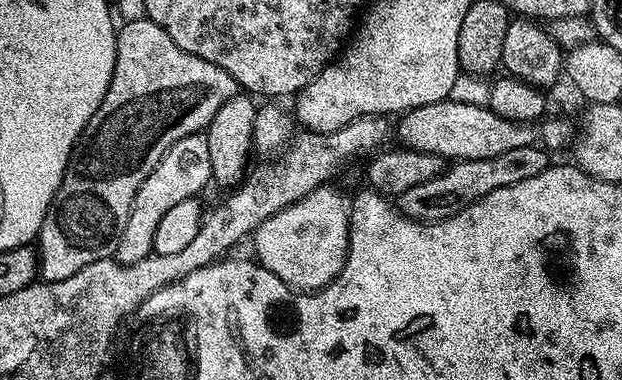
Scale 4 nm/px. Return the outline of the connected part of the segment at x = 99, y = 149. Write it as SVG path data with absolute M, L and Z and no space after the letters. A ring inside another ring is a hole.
M146 16L138 20L124 22L116 32L114 72L110 84L106 88L106 96L102 96L102 104L98 104L94 116L90 116L86 128L80 133L80 139L76 141L76 147L73 148L72 155L68 158L68 167L64 170L58 192L42 220L42 228L38 235L39 277L46 282L66 280L70 276L74 276L74 272L86 268L86 264L94 264L94 260L113 257L118 248L120 233L126 228L126 220L130 220L134 196L138 192L138 188L142 188L142 180L146 180L146 176L150 176L150 172L154 172L154 168L160 163L162 156L166 156L166 152L174 144L178 144L178 140L191 134L207 131L210 120L214 120L214 116L218 113L218 108L222 108L222 104L226 104L226 100L230 100L236 93L238 93L238 87L230 76L230 72L218 68L218 64L210 64L210 60L202 60L198 56L178 48L178 44L174 44L174 40L170 40L170 36L166 36L166 32L162 32L162 28L158 28L158 24L154 24Z

